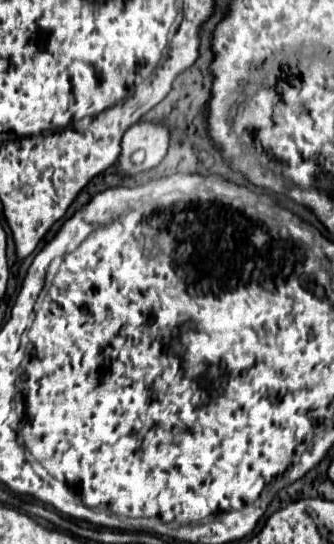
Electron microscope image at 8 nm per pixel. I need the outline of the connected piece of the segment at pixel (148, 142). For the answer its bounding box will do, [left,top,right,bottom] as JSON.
[117,122,169,176]

